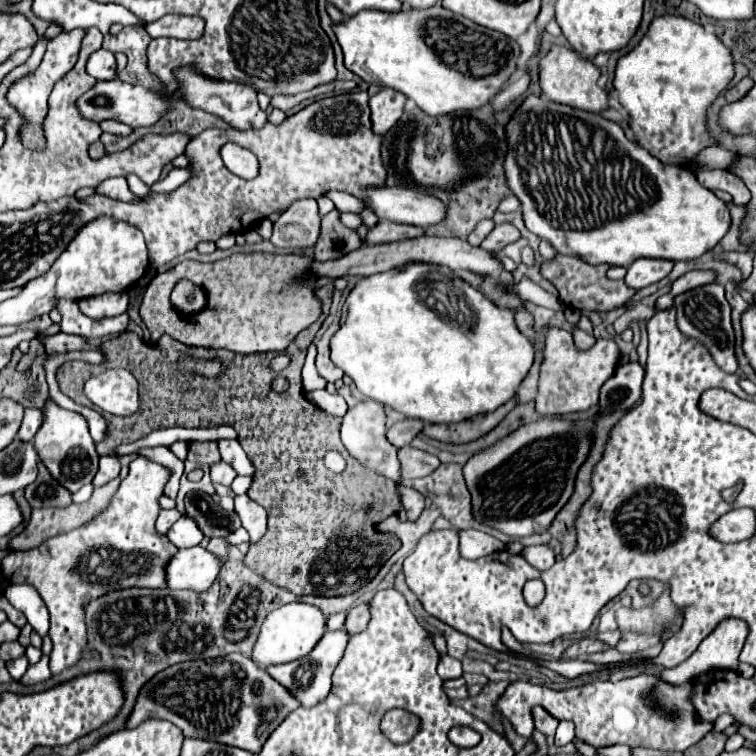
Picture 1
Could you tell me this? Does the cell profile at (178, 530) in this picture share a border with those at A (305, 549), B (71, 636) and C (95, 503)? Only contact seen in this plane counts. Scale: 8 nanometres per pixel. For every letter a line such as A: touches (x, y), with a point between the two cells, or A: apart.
A: apart
B: touches (171, 541)
C: apart

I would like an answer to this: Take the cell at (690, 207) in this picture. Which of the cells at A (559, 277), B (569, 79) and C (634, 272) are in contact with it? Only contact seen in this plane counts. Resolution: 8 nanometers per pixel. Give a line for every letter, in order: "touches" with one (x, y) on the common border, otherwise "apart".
A: touches (583, 259)
B: touches (569, 106)
C: touches (651, 258)

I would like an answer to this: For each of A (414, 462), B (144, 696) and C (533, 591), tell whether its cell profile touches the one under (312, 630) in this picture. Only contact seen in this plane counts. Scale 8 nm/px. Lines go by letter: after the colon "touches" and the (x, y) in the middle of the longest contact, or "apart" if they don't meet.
A: apart
B: touches (256, 663)
C: apart

